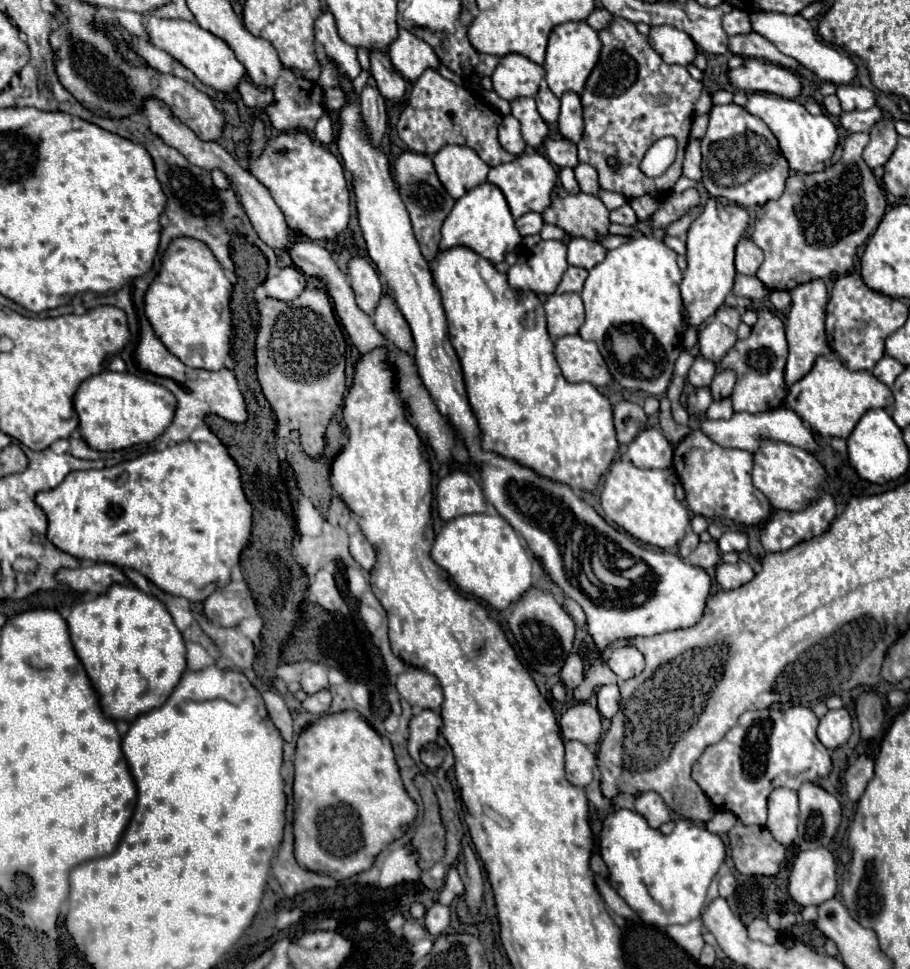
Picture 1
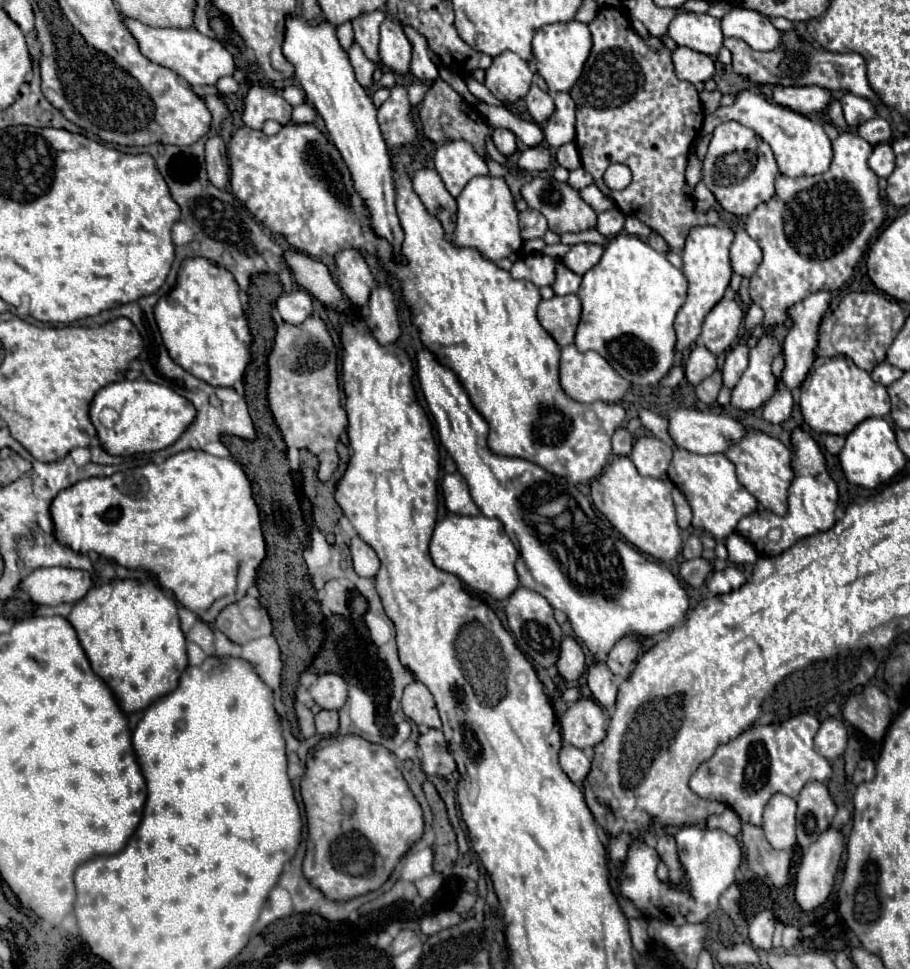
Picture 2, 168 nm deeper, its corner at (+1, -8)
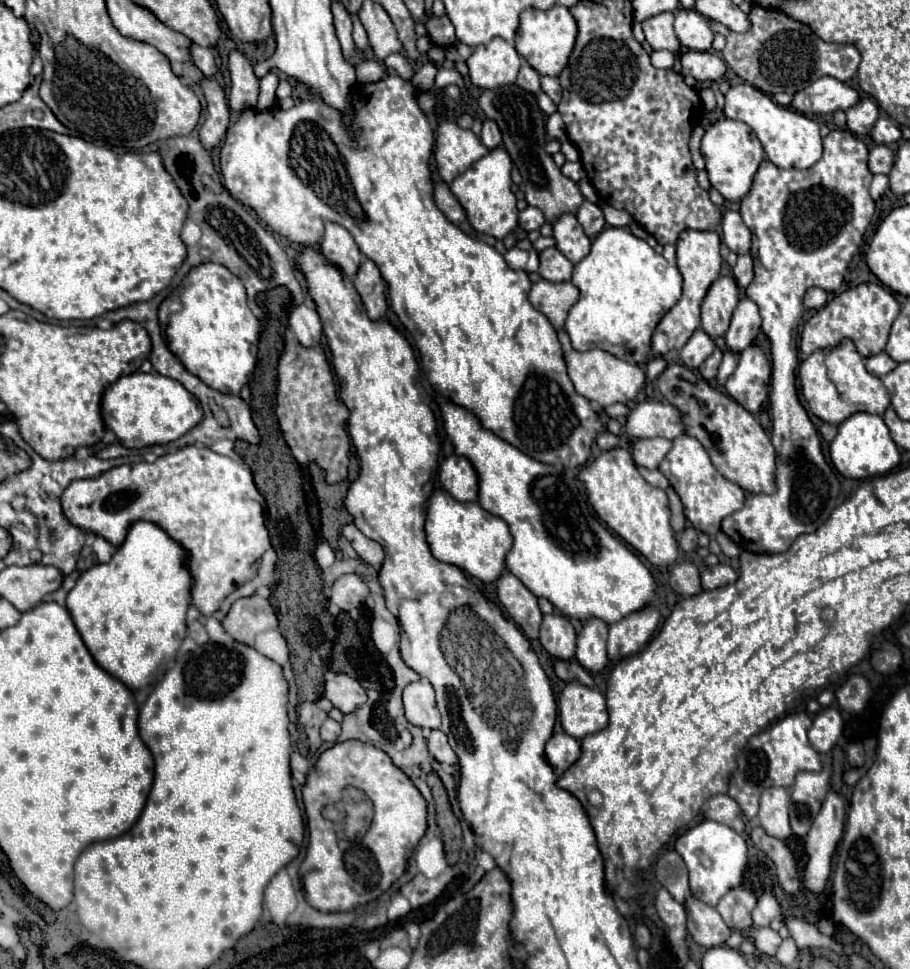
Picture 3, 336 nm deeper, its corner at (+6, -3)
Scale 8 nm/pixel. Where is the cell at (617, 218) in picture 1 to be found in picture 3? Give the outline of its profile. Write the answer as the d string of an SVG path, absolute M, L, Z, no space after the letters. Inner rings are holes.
M588 200L582 202L582 206L580 206L578 212L576 212L576 218L578 218L578 222L580 222L582 228L584 228L584 232L586 232L590 238L598 236L598 232L602 232L604 226L606 226L606 220L604 220L602 210L600 210L596 204L588 202Z

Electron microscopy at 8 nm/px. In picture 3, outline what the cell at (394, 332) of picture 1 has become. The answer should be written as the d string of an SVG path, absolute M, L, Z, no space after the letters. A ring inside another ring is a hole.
M372 260L362 262L362 266L354 278L354 286L364 302L364 308L366 308L366 314L370 316L370 320L384 318L384 314L388 310L386 282Z

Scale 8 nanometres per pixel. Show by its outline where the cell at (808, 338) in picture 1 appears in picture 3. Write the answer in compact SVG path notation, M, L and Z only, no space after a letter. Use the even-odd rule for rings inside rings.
M810 288L804 294L804 306L806 308L822 308L826 304L826 292L822 288Z

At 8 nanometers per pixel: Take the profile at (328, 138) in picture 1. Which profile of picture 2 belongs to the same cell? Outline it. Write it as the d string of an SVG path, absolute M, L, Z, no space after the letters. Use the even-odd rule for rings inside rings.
M303 103L303 105L297 105L292 111L292 121L295 123L301 123L301 121L313 121L315 119L315 109L309 105L309 103Z

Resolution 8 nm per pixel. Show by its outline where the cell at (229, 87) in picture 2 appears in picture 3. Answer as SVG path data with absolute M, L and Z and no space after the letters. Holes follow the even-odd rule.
M192 44L192 58L194 58L194 64L204 72L206 78L212 78L218 72L216 62L214 62L214 54L210 52L210 48L202 48L198 44Z

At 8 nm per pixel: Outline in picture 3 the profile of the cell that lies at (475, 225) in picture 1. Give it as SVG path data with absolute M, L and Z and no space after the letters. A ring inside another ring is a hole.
M494 148L450 184L452 194L466 210L470 226L480 234L488 234L498 240L506 238L518 226L516 196L510 190L512 188L510 170L512 170L512 160L508 152L504 148Z

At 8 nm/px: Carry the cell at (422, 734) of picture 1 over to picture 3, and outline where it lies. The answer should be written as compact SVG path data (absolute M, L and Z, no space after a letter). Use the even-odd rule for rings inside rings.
M432 730L428 736L428 752L440 762L440 764L456 764L458 758L454 750L448 746L446 734L440 730Z

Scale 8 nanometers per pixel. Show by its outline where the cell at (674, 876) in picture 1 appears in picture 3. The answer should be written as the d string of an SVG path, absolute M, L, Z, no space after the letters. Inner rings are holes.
M704 820L696 824L694 828L686 830L684 834L680 834L676 840L676 848L680 850L680 856L684 858L688 874L690 874L690 890L698 900L710 906L716 906L718 900L730 888L742 882L742 872L748 862L746 858L748 846L744 838L738 832L734 832L732 828L712 822L712 820Z

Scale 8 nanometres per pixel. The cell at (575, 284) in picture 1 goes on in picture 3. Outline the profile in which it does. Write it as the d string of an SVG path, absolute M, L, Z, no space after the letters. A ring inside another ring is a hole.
M546 248L540 252L538 274L548 282L568 282L574 266L560 254L558 248Z

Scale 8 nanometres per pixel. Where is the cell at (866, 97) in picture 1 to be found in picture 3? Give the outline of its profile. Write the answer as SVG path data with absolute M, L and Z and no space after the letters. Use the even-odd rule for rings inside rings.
M862 96L852 108L846 110L846 118L848 118L848 128L858 134L858 136L868 136L870 128L874 126L874 122L878 120L880 112L878 106L874 104L874 100L870 100L868 96Z

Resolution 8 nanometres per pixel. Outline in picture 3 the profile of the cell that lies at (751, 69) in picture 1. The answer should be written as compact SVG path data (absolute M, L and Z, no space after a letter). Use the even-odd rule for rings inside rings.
M822 76L802 92L794 94L792 108L802 114L826 114L836 110L848 110L858 102L860 94L848 84L834 80L832 76Z

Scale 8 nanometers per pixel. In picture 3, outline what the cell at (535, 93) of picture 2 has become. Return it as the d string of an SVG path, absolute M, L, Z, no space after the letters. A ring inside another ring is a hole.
M524 60L516 84L518 84L520 88L526 88L526 92L534 92L534 94L538 94L538 92L540 92L540 74L538 74L538 72Z

